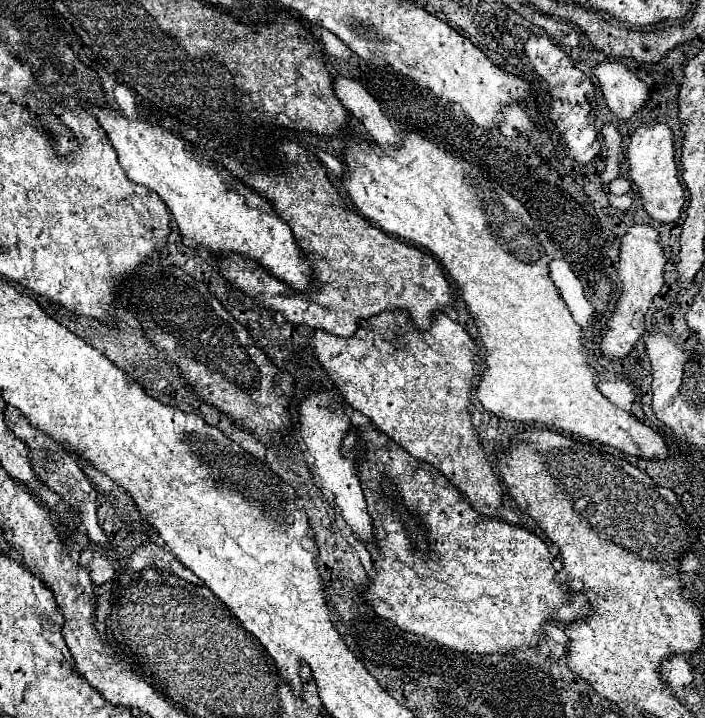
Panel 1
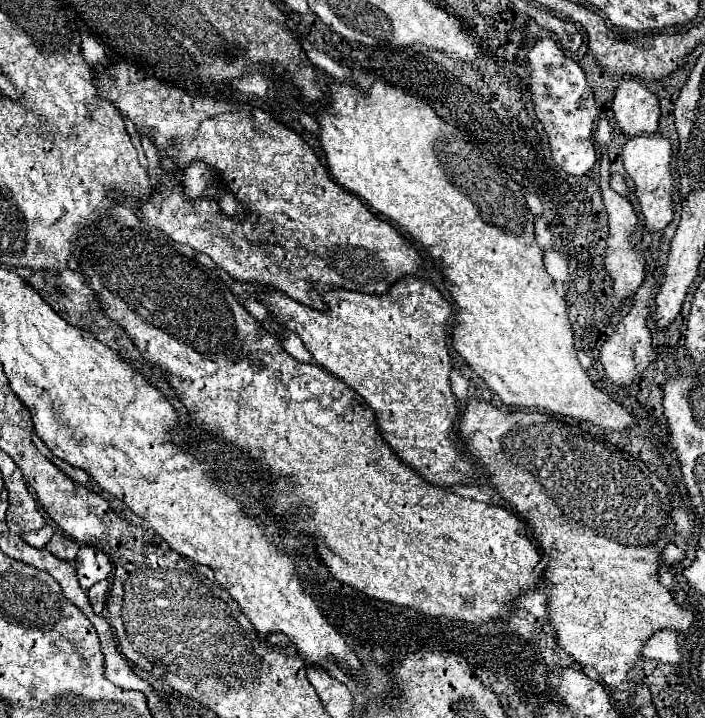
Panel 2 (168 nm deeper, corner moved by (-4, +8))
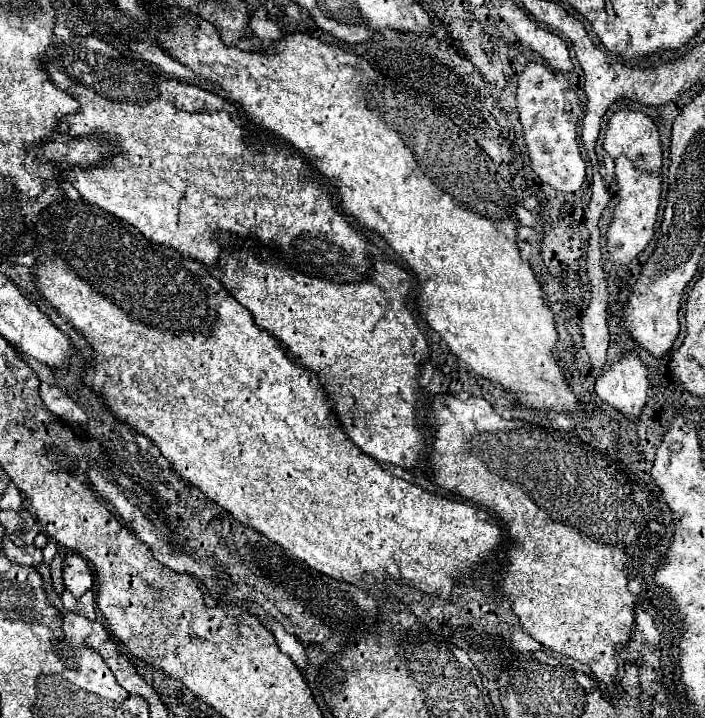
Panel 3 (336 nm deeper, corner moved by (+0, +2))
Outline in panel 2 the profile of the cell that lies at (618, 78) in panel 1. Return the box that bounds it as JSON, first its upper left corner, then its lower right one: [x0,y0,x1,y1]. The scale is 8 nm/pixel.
[613,77,661,137]

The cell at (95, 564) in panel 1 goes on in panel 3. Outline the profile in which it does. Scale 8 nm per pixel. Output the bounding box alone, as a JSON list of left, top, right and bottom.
[63,555,95,599]

